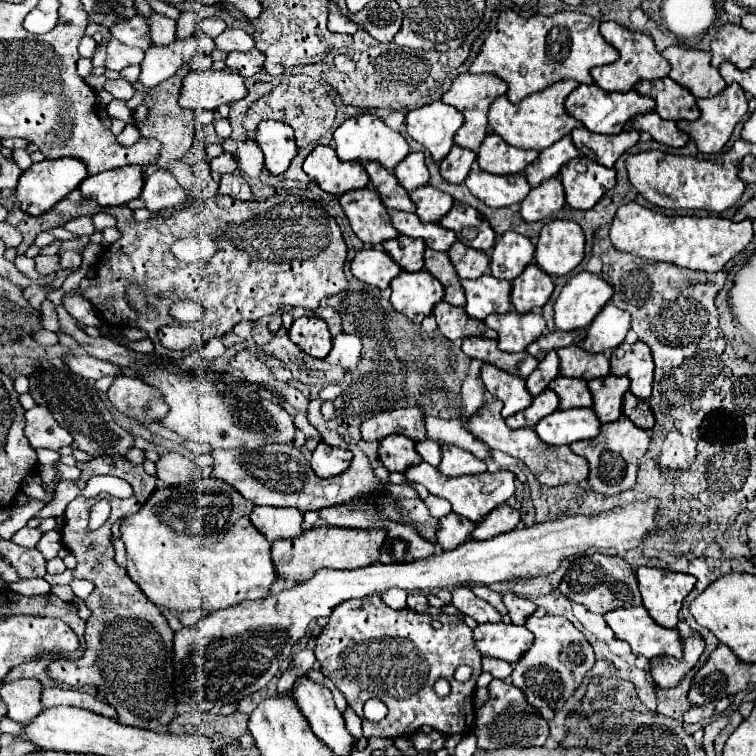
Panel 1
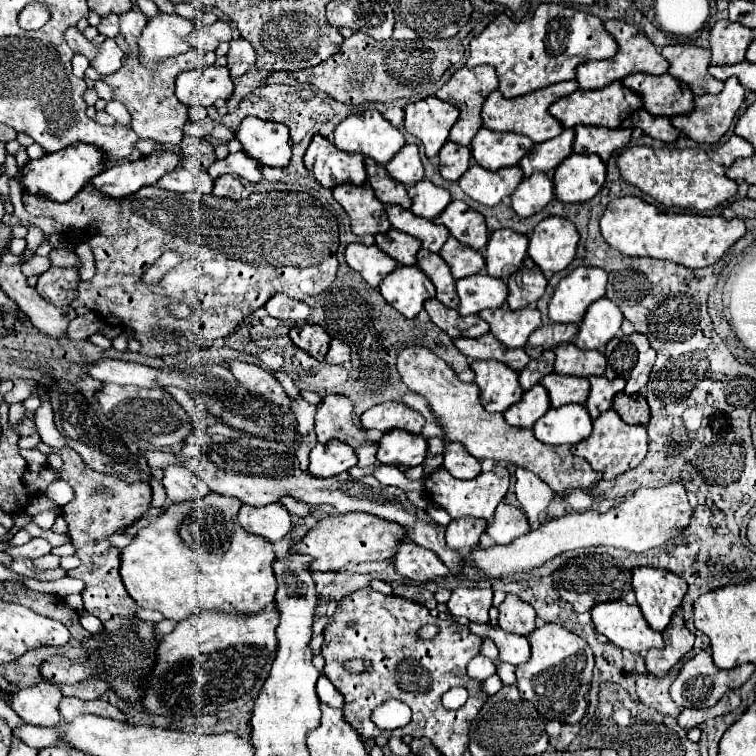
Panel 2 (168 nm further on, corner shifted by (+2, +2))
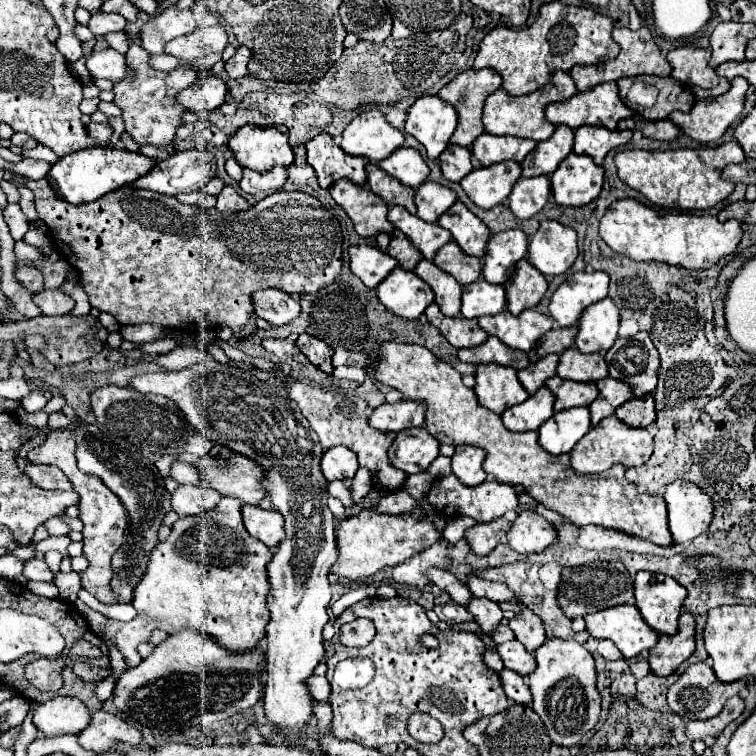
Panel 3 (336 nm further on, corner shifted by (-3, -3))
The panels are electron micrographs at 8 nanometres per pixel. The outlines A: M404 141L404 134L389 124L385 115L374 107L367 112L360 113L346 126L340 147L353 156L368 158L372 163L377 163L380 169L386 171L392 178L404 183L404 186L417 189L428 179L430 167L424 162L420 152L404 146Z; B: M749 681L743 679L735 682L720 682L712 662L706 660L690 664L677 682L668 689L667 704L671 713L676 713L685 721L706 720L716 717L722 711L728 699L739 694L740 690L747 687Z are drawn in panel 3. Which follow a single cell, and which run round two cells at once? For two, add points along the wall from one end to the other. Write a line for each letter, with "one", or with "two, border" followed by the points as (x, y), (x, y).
A: two, border (403, 145), (389, 154), (376, 162)
B: one

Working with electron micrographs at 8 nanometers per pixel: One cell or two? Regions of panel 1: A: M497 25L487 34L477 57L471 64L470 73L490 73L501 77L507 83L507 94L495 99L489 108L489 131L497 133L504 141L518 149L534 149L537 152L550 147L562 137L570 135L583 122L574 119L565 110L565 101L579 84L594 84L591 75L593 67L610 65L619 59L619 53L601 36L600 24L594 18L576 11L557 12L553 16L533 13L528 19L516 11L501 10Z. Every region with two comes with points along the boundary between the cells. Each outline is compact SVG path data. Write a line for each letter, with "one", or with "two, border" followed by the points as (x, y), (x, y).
A: two, border (580, 83), (574, 79), (558, 80), (516, 103), (511, 102), (506, 94)

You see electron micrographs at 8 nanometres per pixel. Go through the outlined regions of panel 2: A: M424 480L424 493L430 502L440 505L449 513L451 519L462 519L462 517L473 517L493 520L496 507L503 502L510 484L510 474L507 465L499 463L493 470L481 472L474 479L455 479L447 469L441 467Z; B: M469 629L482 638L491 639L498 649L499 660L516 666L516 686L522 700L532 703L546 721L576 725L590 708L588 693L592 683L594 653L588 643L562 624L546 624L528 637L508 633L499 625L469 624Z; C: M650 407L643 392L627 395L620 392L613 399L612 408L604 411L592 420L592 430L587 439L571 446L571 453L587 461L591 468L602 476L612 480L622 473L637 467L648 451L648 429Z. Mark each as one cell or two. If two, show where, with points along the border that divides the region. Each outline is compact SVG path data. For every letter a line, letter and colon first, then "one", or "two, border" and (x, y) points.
A: one
B: two, border (526, 637), (529, 646), (529, 657), (516, 666)
C: two, border (612, 407), (623, 421), (645, 425)

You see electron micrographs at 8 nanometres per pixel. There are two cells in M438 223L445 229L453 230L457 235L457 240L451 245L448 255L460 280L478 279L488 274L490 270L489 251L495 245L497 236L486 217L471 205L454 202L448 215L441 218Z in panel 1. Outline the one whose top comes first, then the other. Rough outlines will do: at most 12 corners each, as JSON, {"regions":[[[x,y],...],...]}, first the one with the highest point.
{"regions":[[[455,203],[438,221],[457,240],[489,252],[496,233],[471,205]],[[454,241],[448,255],[462,279],[489,273],[489,252]]]}

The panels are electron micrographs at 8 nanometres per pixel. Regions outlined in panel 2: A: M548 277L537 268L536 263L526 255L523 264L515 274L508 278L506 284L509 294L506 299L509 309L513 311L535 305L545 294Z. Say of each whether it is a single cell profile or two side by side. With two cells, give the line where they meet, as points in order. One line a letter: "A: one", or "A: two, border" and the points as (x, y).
A: one

